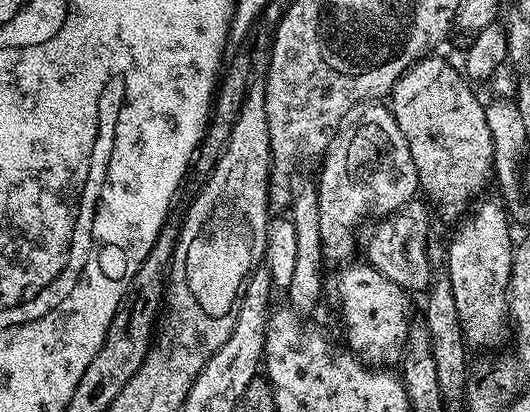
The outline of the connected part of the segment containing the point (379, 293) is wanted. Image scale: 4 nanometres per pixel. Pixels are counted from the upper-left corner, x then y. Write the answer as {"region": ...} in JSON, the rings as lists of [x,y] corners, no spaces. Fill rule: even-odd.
{"region":[[[342,265],[337,274],[337,306],[341,309],[348,349],[366,364],[393,364],[389,362],[402,357],[409,336],[410,295],[373,266],[353,265]]]}

